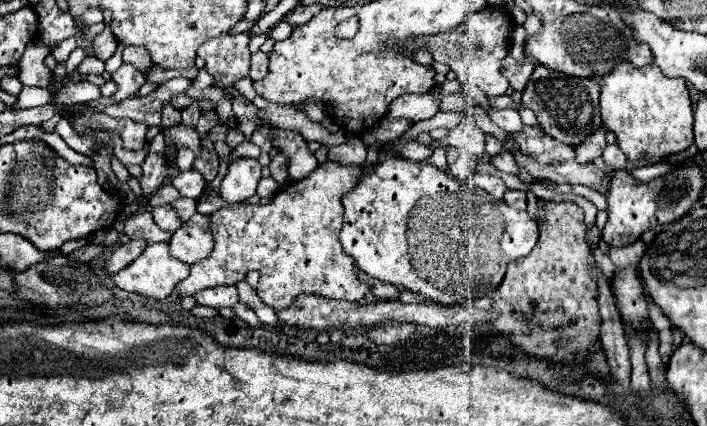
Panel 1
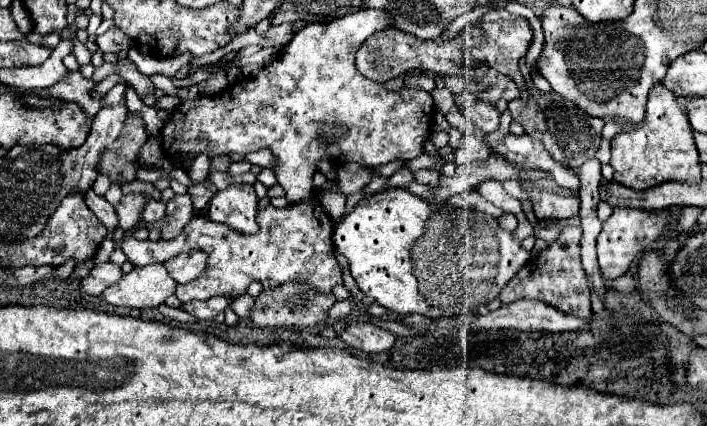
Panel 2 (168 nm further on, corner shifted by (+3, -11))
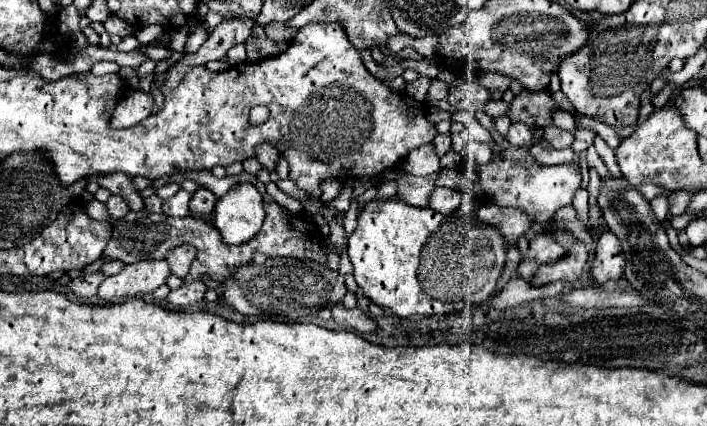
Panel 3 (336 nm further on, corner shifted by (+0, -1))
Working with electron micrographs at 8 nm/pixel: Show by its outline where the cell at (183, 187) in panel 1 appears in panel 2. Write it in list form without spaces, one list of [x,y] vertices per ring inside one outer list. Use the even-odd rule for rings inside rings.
[[[176,194],[172,200],[168,200],[166,216],[168,216],[168,226],[164,226],[164,230],[162,230],[162,238],[172,240],[174,236],[178,236],[182,232],[182,228],[194,216],[190,194]]]

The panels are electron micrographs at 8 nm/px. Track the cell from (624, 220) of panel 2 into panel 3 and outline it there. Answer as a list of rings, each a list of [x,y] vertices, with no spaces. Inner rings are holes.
[[[601,232],[595,244],[595,258],[591,264],[589,278],[595,286],[603,286],[605,282],[615,282],[623,278],[625,270],[625,254],[619,246],[619,238],[611,232]]]

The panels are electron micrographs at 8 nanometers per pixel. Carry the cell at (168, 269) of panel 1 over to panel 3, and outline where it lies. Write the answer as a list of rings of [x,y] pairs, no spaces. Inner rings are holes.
[[[143,260],[125,266],[119,274],[105,278],[99,286],[97,298],[105,302],[121,302],[123,298],[139,298],[151,294],[157,286],[165,284],[169,276],[167,260]]]

